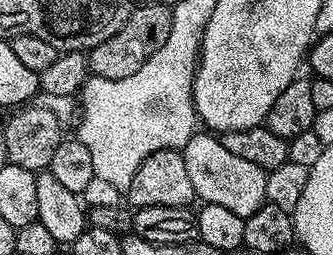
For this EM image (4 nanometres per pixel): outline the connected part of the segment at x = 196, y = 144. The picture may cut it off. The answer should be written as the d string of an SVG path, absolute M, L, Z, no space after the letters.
M204 130L197 131L186 142L182 155L186 162L186 170L190 173L190 182L203 203L222 206L242 217L254 214L266 203L268 173L254 166L254 162L237 158L232 151L226 150L226 146L222 146L222 142L215 135Z

